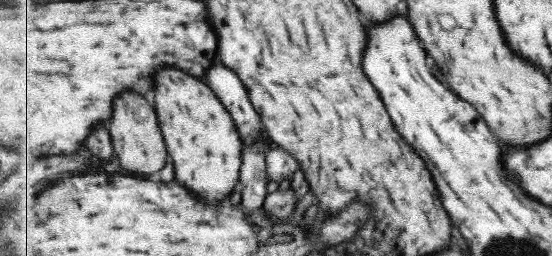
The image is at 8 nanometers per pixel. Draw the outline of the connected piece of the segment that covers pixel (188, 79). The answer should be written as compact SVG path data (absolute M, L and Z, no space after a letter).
M160 68L154 82L154 100L160 112L168 154L172 154L176 166L176 178L184 180L188 188L204 196L208 202L222 200L234 190L234 186L239 186L243 166L244 141L234 117L207 81L190 76L180 68Z

